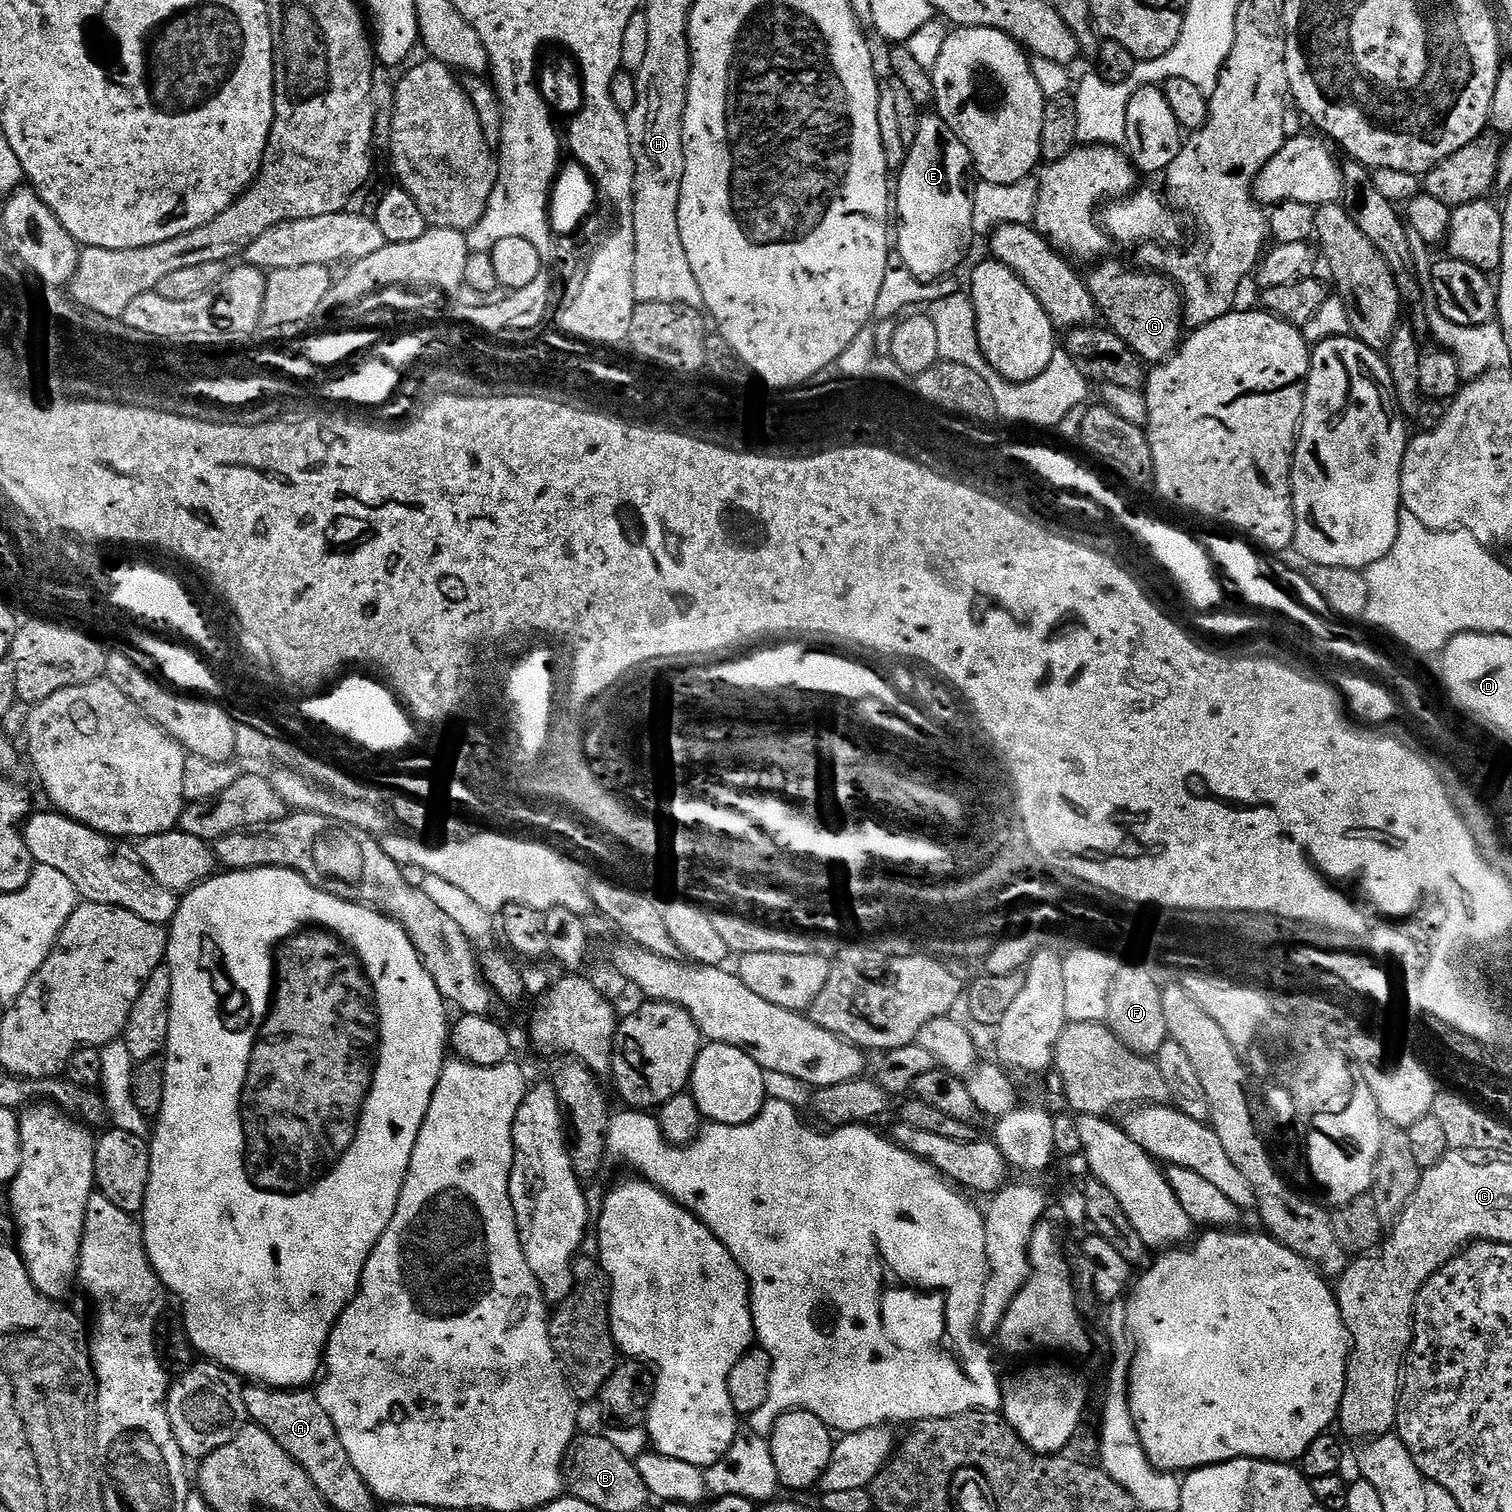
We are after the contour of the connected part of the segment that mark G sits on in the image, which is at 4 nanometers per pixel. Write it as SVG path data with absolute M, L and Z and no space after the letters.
M1101 259L1086 272L1086 283L1097 309L1141 361L1155 366L1168 359L1182 343L1182 297L1176 283L1158 272L1127 268L1120 260Z

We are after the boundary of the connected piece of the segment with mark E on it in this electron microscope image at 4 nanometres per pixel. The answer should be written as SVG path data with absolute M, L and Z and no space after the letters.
M939 114L921 115L918 122L918 134L914 134L914 146L908 148L908 157L898 169L900 181L894 184L894 212L900 215L900 229L894 232L894 248L902 258L904 265L919 280L943 280L951 277L952 271L964 260L964 251L972 244L974 231L972 226L972 196L970 188L964 185L964 179L970 176L972 155L966 146L946 126Z

